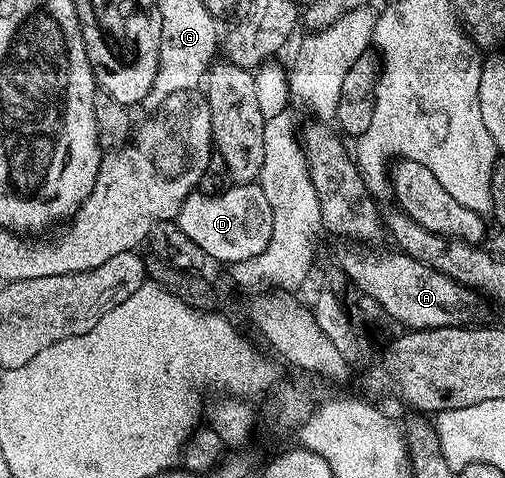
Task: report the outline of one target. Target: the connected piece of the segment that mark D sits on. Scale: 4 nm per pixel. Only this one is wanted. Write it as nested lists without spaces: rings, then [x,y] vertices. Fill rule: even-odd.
[[[259,183],[233,184],[222,195],[213,197],[207,197],[199,191],[191,193],[182,203],[174,220],[182,227],[182,231],[186,231],[186,235],[190,235],[190,239],[194,239],[194,243],[198,243],[198,247],[202,247],[202,251],[213,262],[239,263],[254,259],[267,249],[274,226],[270,199],[266,199]]]

